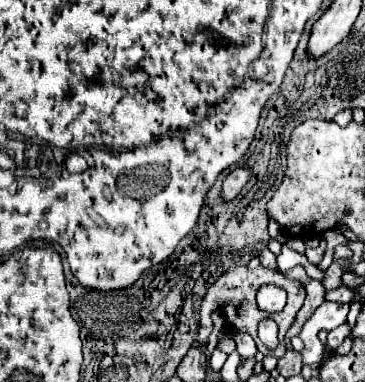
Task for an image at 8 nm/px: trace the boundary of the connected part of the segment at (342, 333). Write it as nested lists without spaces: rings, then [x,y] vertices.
[[[345,322],[345,324],[341,324],[341,326],[337,326],[335,330],[329,332],[329,336],[327,336],[327,348],[335,350],[347,336],[349,336],[349,324]]]

